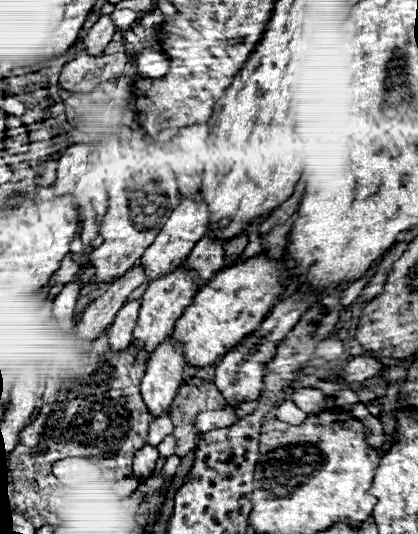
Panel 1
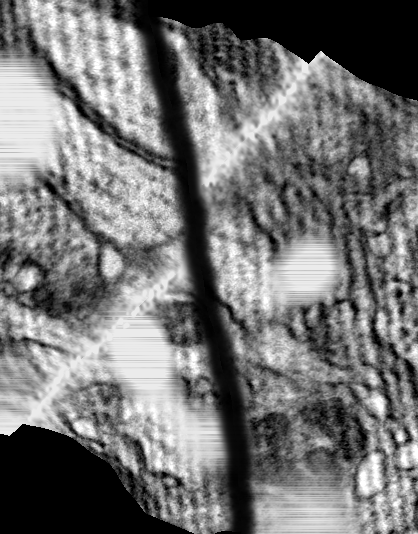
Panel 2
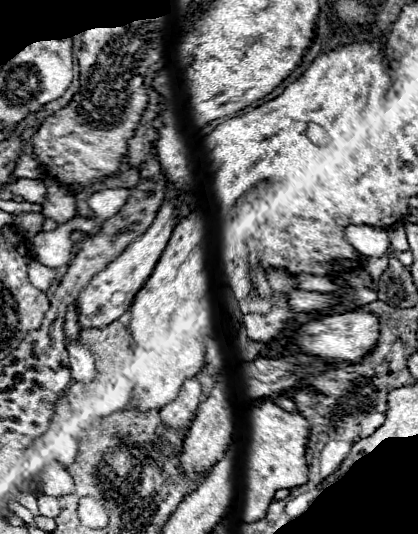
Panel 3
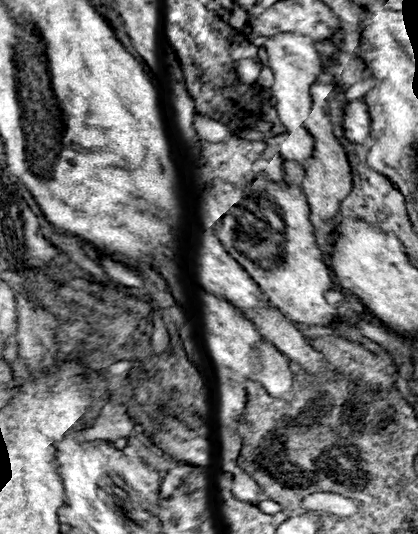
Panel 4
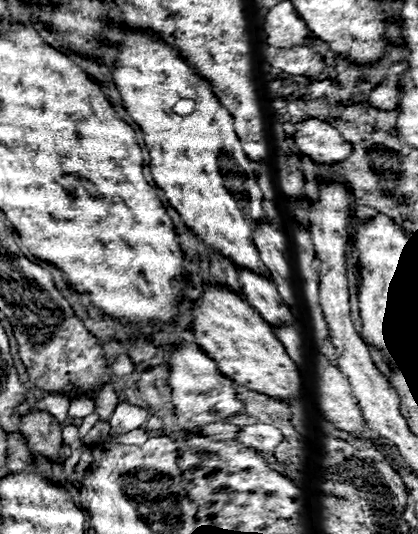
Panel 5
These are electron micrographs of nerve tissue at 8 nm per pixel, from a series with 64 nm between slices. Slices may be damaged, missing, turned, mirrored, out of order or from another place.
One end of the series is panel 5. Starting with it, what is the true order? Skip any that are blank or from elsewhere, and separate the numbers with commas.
5, 3, 1, 2, 4

